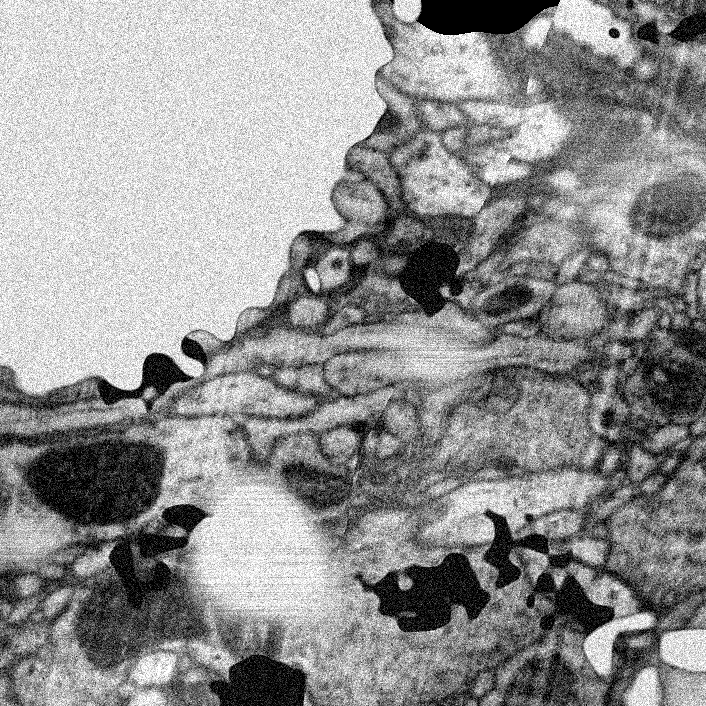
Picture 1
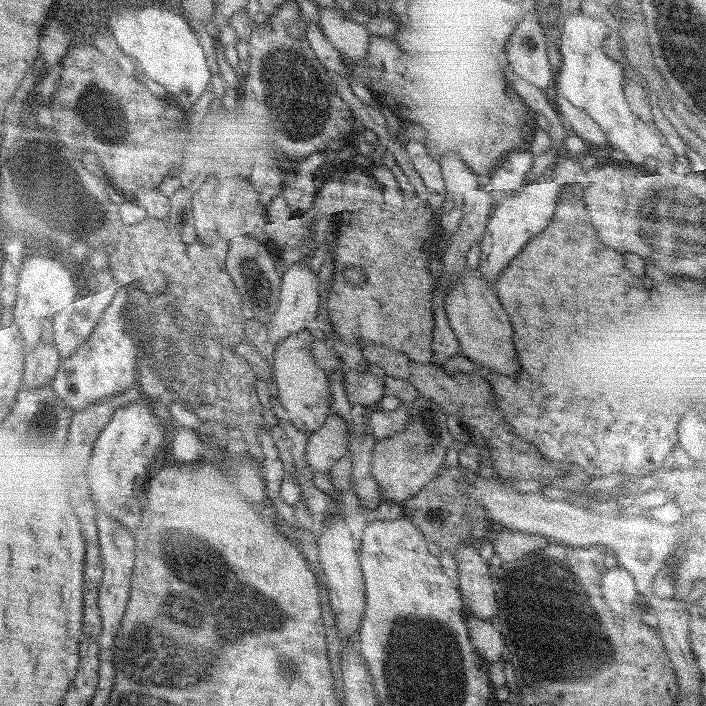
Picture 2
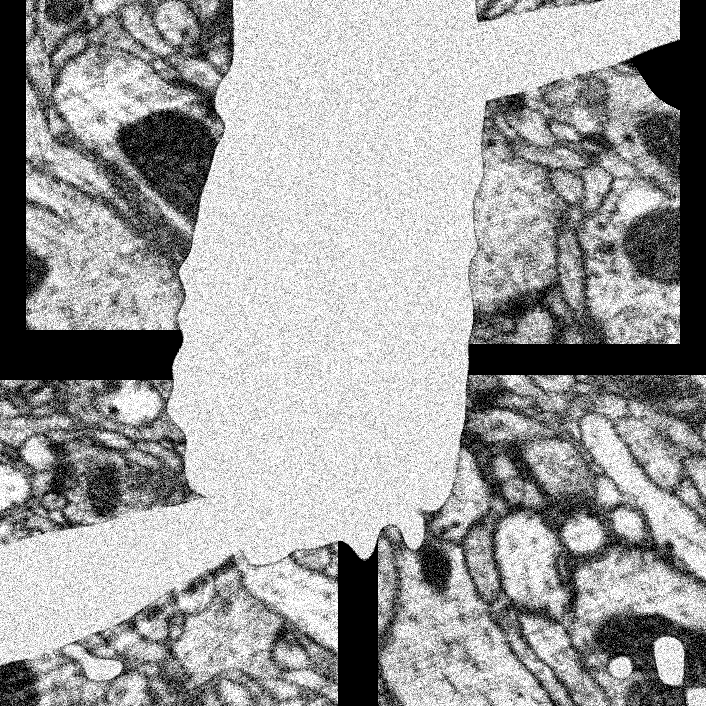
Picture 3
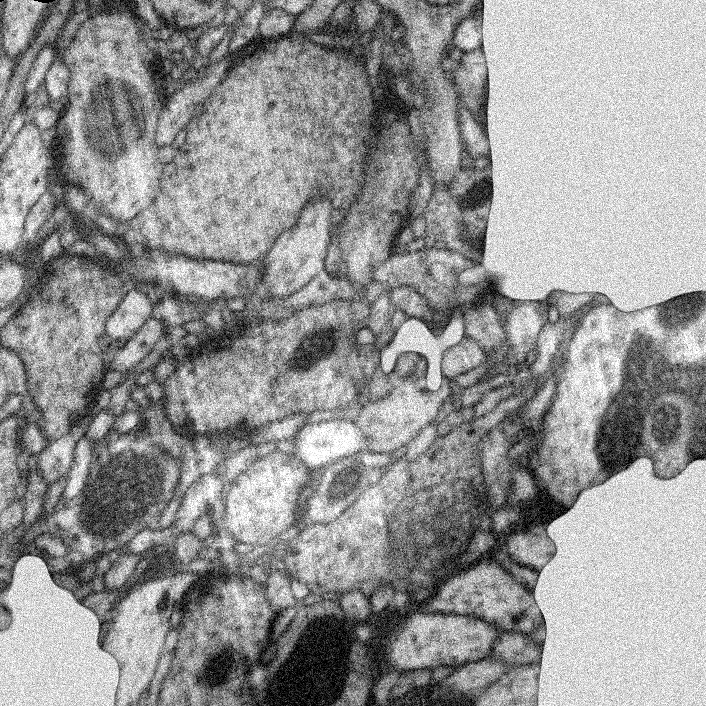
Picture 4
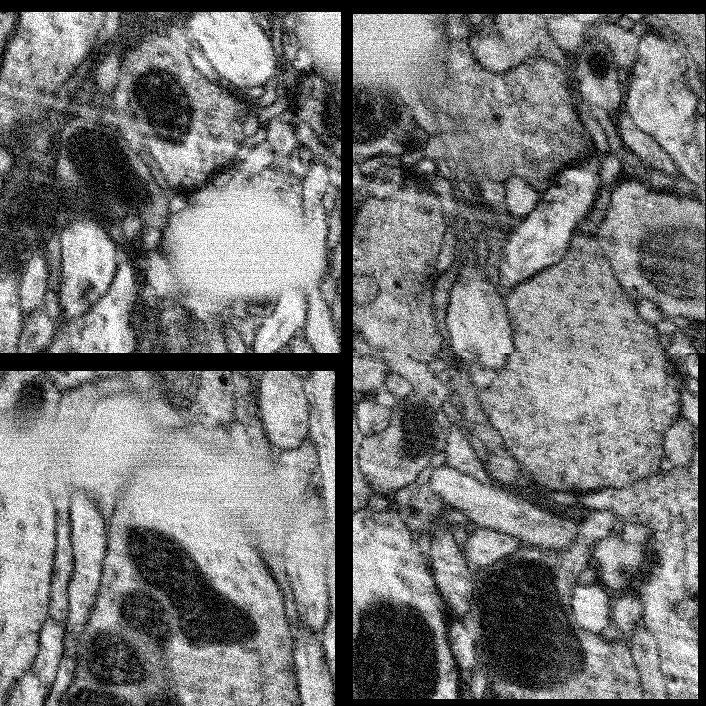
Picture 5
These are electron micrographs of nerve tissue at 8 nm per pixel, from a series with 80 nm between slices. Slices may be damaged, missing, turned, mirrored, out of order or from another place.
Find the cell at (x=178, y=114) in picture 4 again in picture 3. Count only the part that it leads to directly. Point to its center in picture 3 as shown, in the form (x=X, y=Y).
(x=527, y=122)

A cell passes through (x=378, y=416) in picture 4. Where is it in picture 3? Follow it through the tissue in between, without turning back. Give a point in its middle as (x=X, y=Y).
(x=657, y=456)

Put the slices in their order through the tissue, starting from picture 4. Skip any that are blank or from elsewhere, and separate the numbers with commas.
4, 2, 5, 1, 3

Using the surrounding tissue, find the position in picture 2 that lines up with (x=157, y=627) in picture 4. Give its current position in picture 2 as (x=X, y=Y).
(x=159, y=69)

